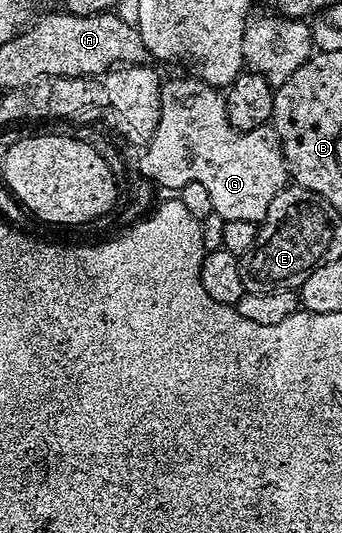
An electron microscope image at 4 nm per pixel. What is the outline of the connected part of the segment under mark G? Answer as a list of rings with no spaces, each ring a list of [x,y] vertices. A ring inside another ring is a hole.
[[[187,74],[161,83],[158,130],[154,130],[145,148],[138,164],[145,178],[172,190],[179,190],[186,182],[202,182],[210,194],[212,211],[224,220],[259,225],[270,210],[270,202],[290,180],[276,129],[265,126],[240,132],[230,126],[225,93]]]

